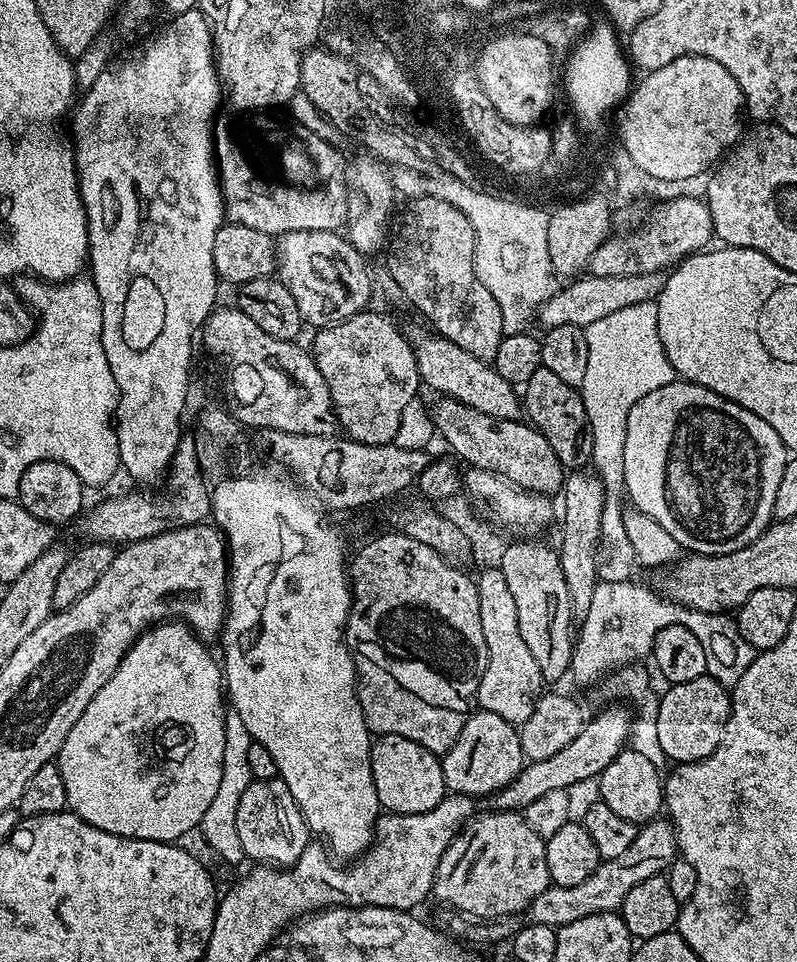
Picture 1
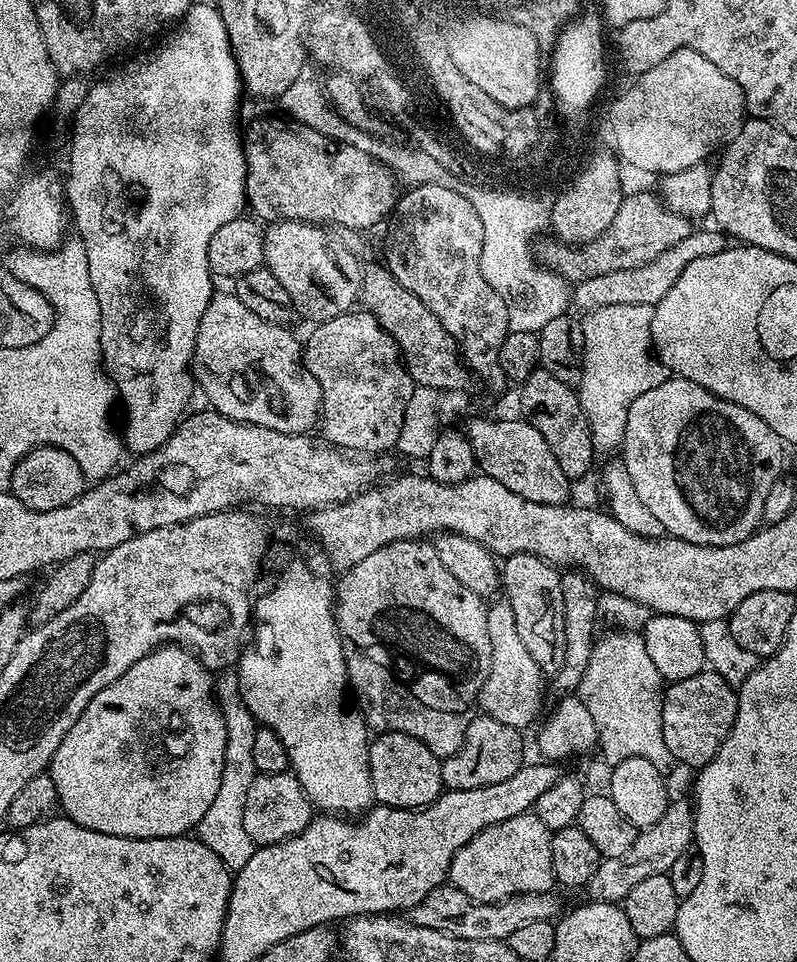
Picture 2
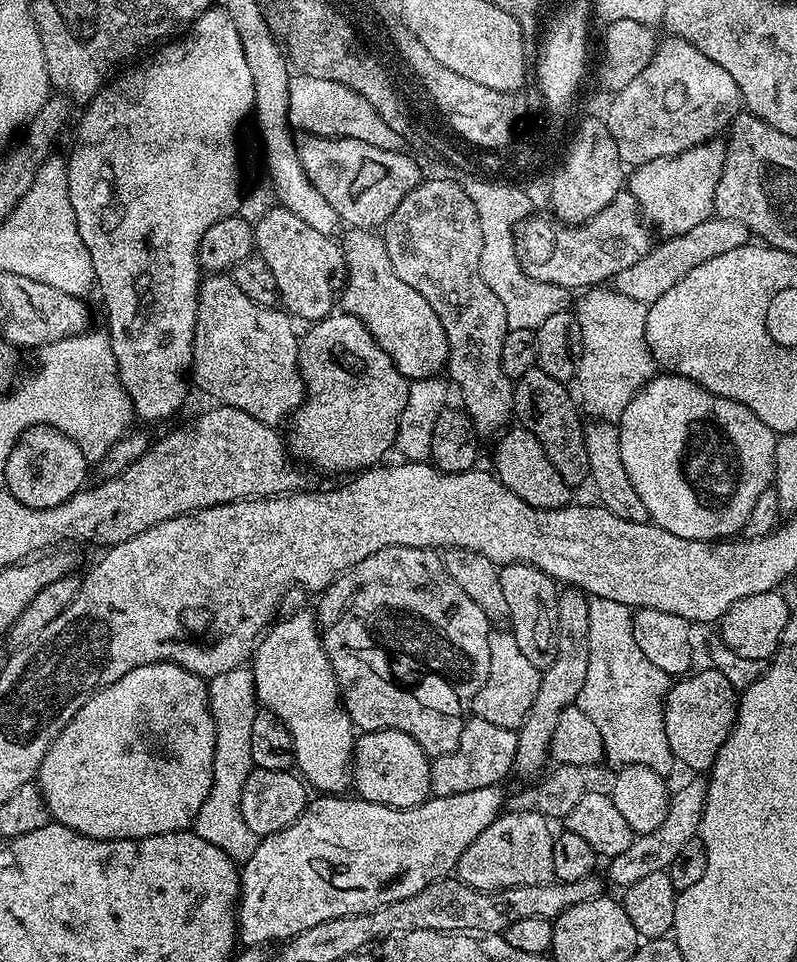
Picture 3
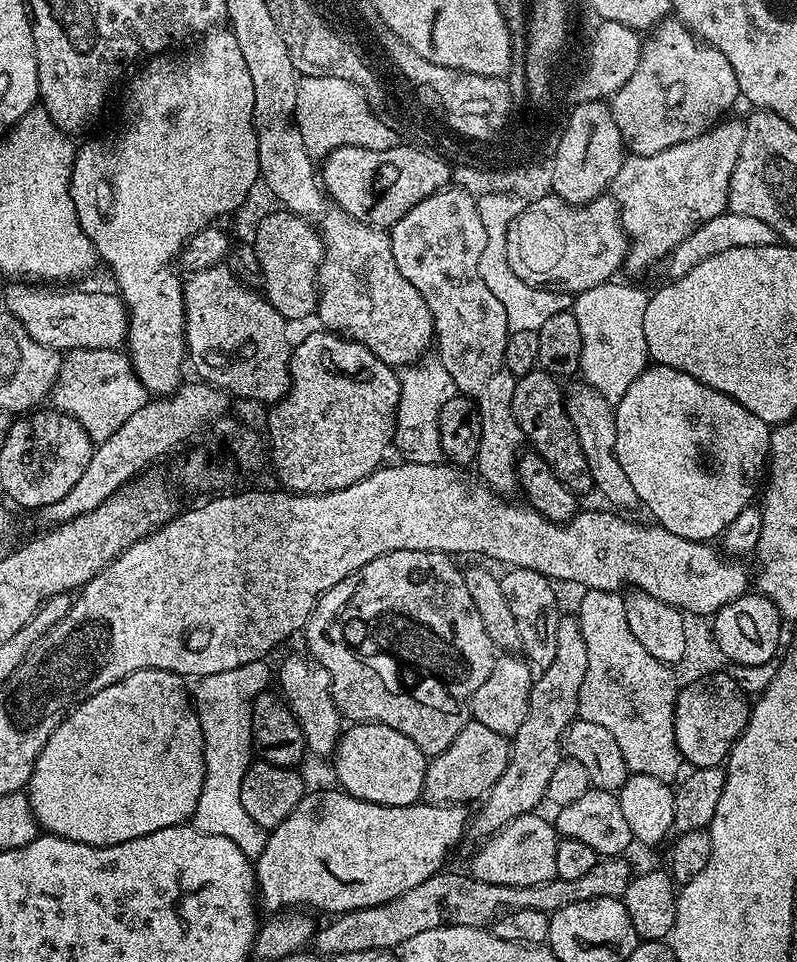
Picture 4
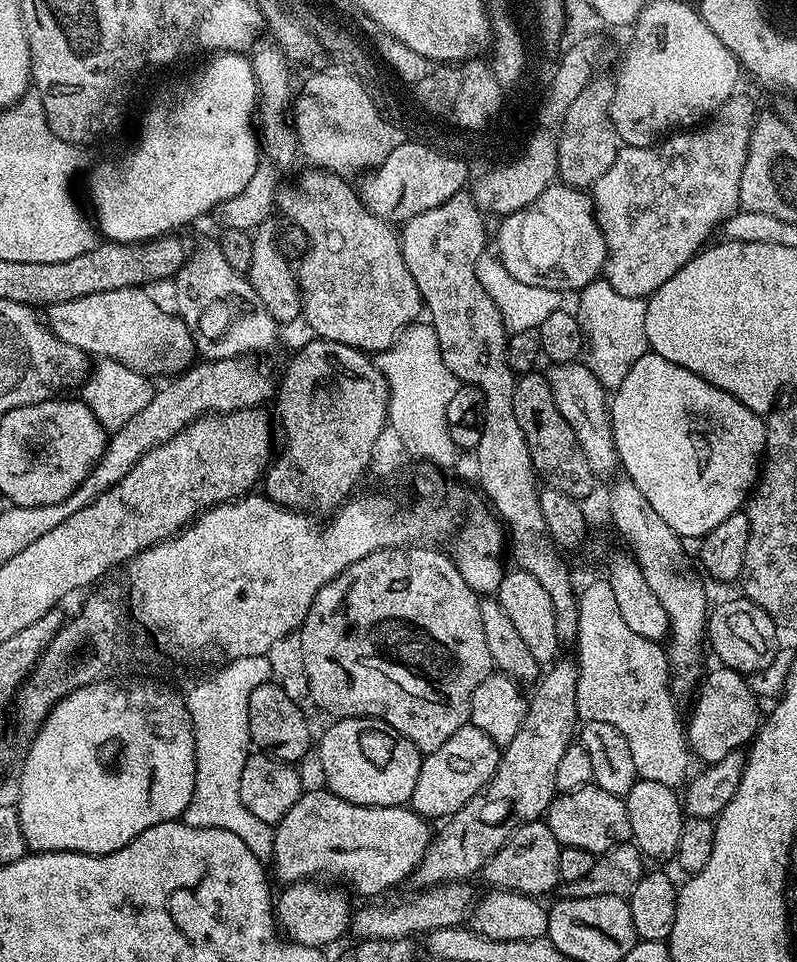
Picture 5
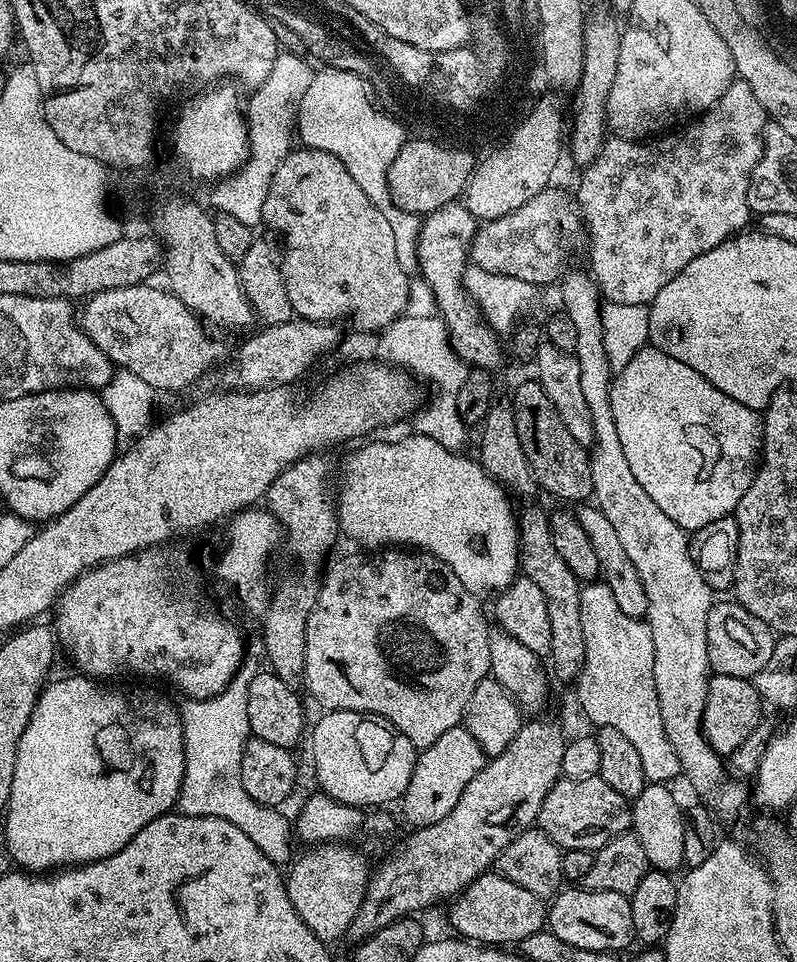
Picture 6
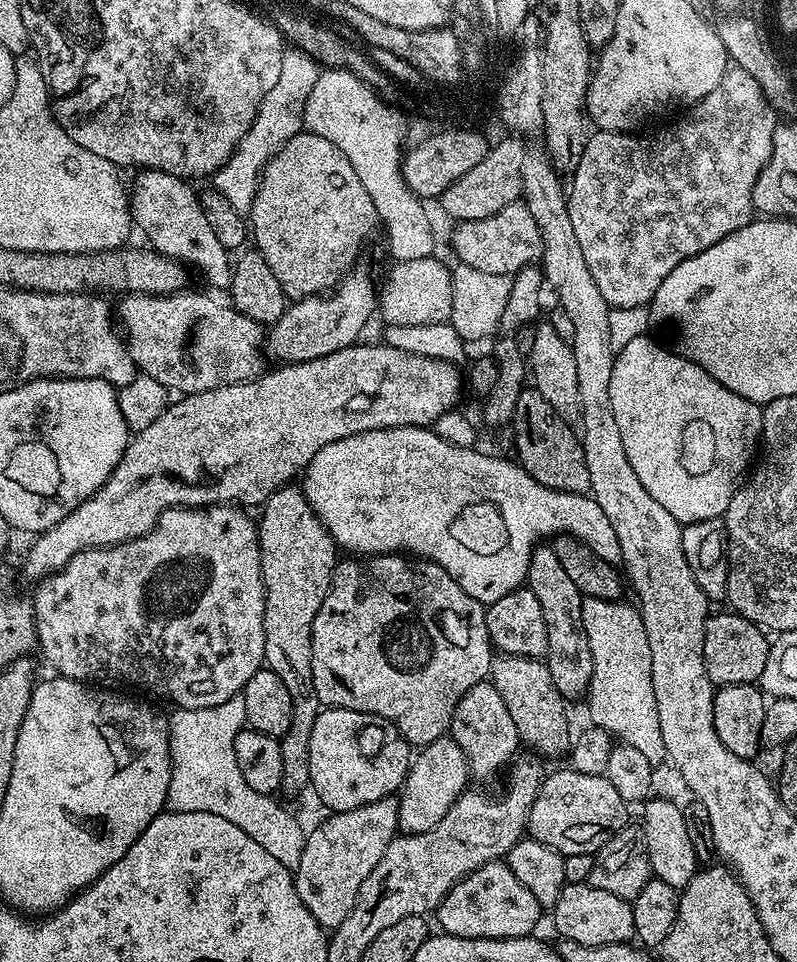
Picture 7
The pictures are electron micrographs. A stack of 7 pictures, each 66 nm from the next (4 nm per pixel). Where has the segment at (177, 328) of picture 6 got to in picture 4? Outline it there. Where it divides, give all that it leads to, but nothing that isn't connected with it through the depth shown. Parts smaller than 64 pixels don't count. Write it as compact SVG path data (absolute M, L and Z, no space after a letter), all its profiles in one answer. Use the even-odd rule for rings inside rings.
M27 283L12 284L4 292L3 307L42 346L57 350L78 348L119 349L128 339L128 314L123 300L115 291L109 292L51 292L51 287L27 288Z

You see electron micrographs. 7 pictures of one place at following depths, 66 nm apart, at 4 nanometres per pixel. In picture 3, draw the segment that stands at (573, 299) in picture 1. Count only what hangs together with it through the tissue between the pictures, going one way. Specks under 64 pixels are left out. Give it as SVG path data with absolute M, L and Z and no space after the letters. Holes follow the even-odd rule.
M713 215L706 222L698 222L694 230L686 230L686 234L669 236L661 239L634 266L622 270L613 276L610 284L618 294L626 294L626 298L634 298L636 302L653 304L666 294L666 290L678 286L694 266L702 266L702 262L710 262L710 258L718 258L718 254L726 254L726 250L738 250L738 246L746 246L750 242L750 233L742 222L734 222L734 218L722 218Z

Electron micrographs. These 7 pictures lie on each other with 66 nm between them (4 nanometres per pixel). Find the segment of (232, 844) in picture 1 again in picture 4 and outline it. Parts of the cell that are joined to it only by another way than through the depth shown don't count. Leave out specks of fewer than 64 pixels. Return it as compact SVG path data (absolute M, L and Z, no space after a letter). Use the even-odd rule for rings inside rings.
M264 660L246 662L246 666L238 666L238 670L222 670L222 674L201 676L195 681L194 707L196 717L204 739L204 781L202 794L198 794L198 806L190 821L193 828L202 830L202 834L218 834L218 838L228 838L250 858L258 857L268 841L268 832L250 814L246 814L246 806L242 806L242 778L246 778L246 770L254 763L254 745L252 743L252 704L261 692L273 683L274 672L267 668Z

